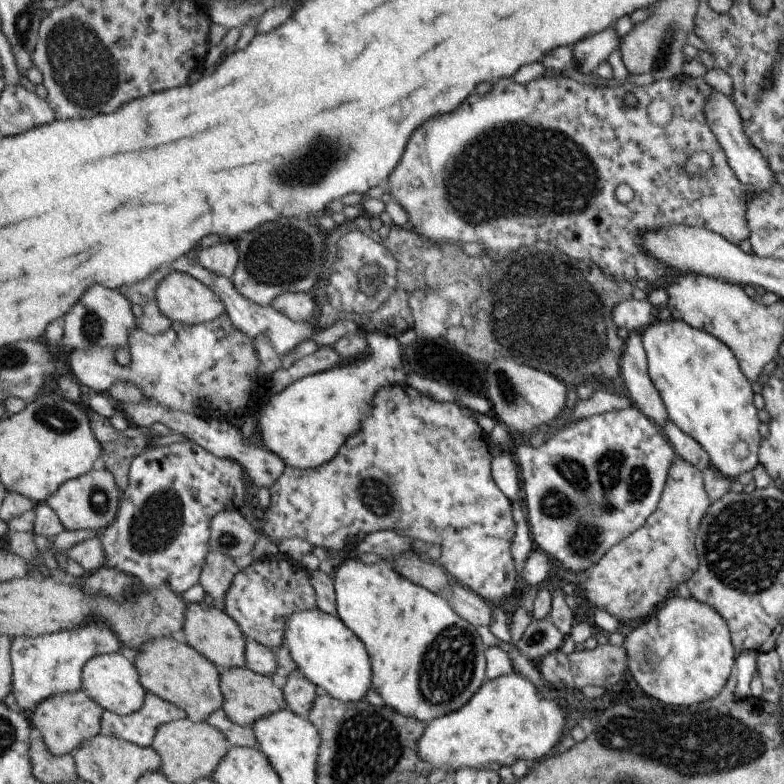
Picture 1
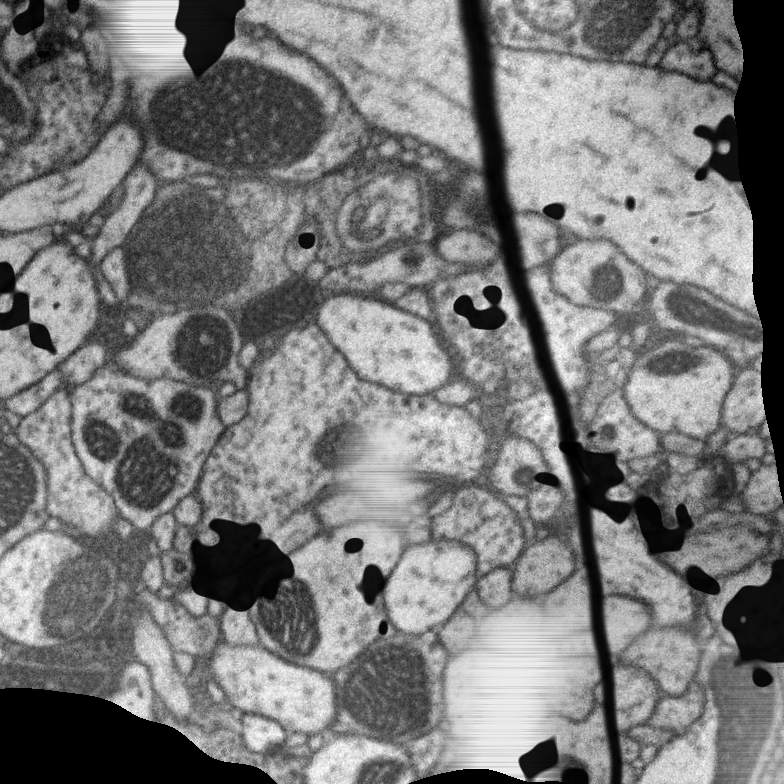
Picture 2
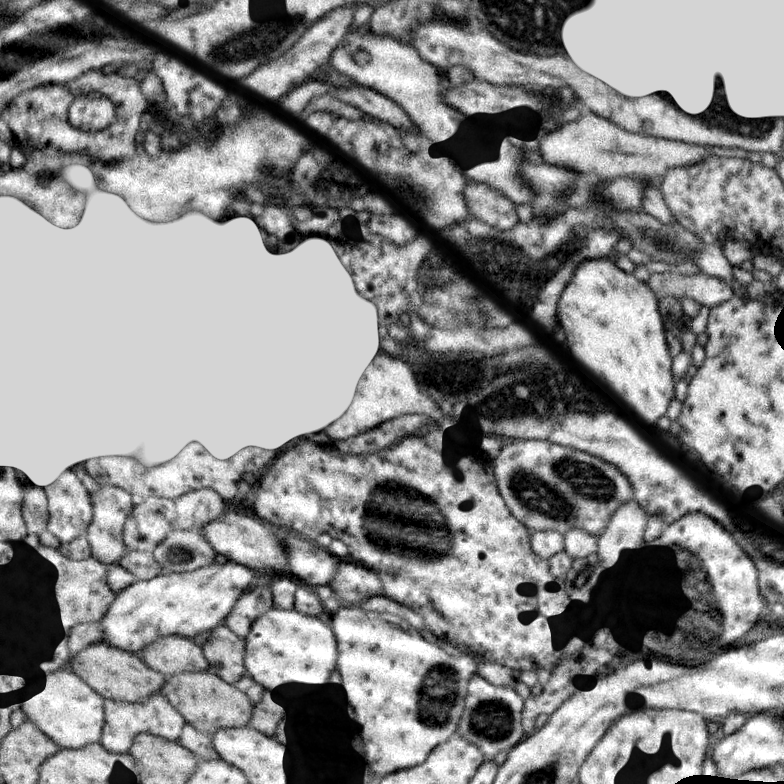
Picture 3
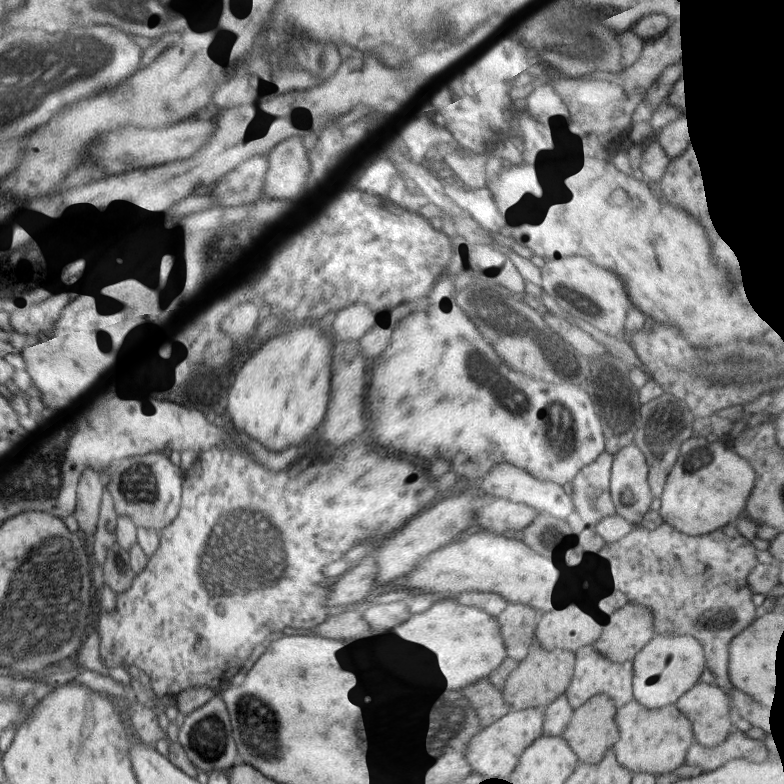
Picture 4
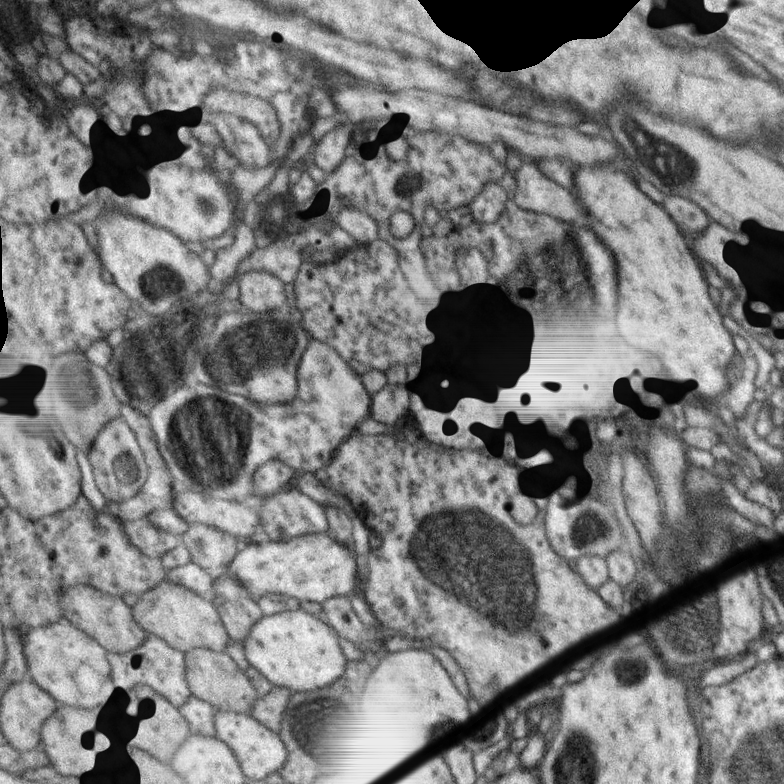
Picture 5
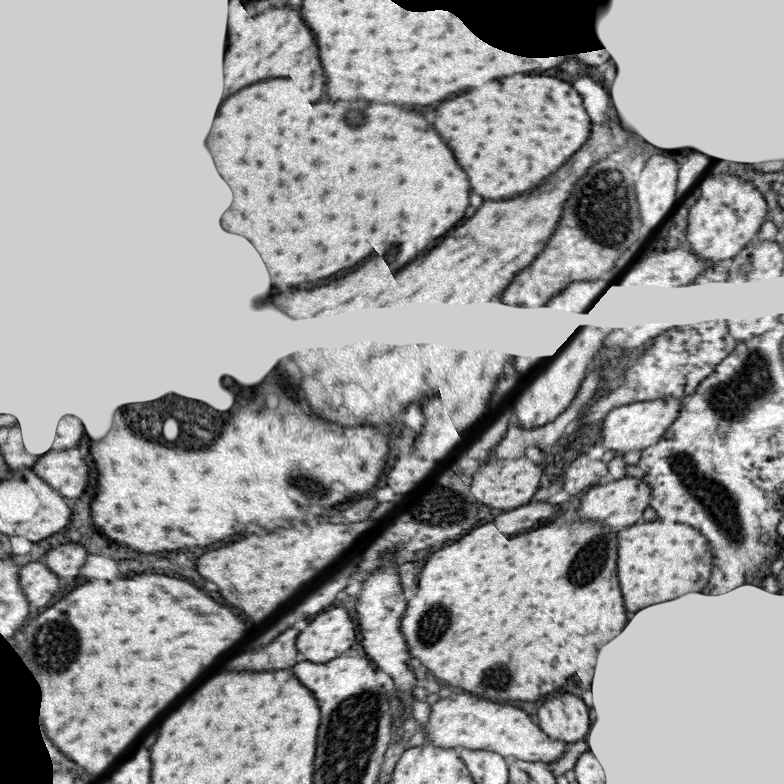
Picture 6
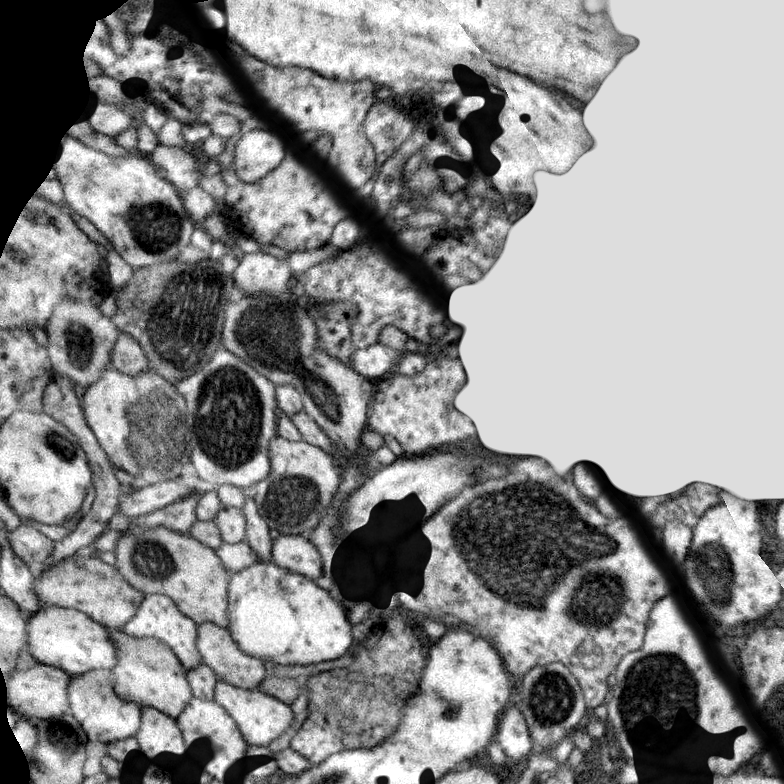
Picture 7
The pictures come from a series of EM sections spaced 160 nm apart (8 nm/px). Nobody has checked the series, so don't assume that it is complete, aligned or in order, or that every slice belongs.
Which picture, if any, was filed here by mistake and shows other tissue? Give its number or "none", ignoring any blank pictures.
6

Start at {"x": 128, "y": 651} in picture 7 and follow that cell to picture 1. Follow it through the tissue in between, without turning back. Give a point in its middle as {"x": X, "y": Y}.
{"x": 191, "y": 751}

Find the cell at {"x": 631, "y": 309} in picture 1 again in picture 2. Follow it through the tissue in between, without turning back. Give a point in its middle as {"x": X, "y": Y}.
{"x": 114, "y": 266}

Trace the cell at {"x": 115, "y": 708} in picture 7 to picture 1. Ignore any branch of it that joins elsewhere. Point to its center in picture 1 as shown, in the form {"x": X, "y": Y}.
{"x": 112, "y": 765}

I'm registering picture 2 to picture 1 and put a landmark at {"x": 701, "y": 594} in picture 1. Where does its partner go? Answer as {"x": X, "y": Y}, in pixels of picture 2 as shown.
{"x": 26, "y": 542}

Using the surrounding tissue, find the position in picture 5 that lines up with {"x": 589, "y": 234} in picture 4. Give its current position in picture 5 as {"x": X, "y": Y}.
{"x": 155, "y": 215}

